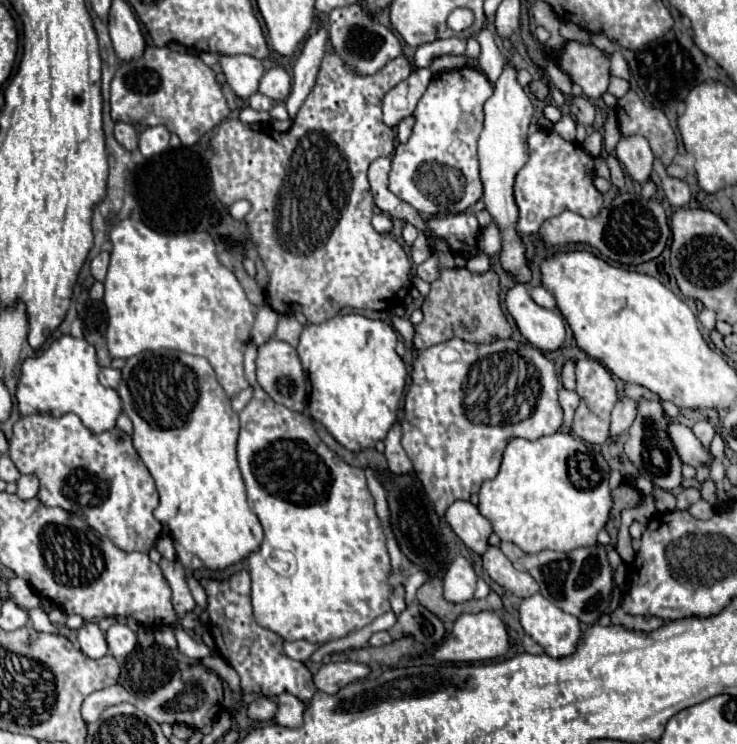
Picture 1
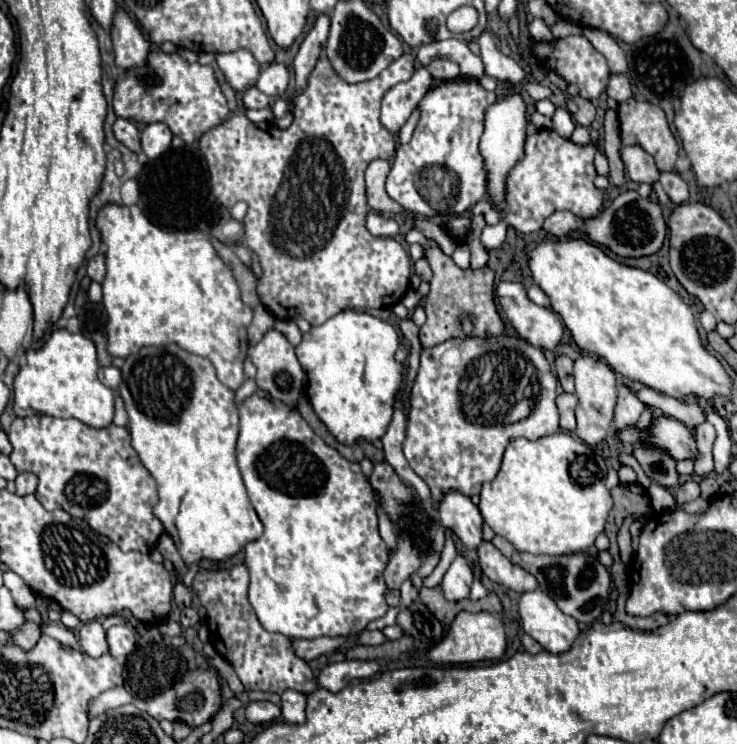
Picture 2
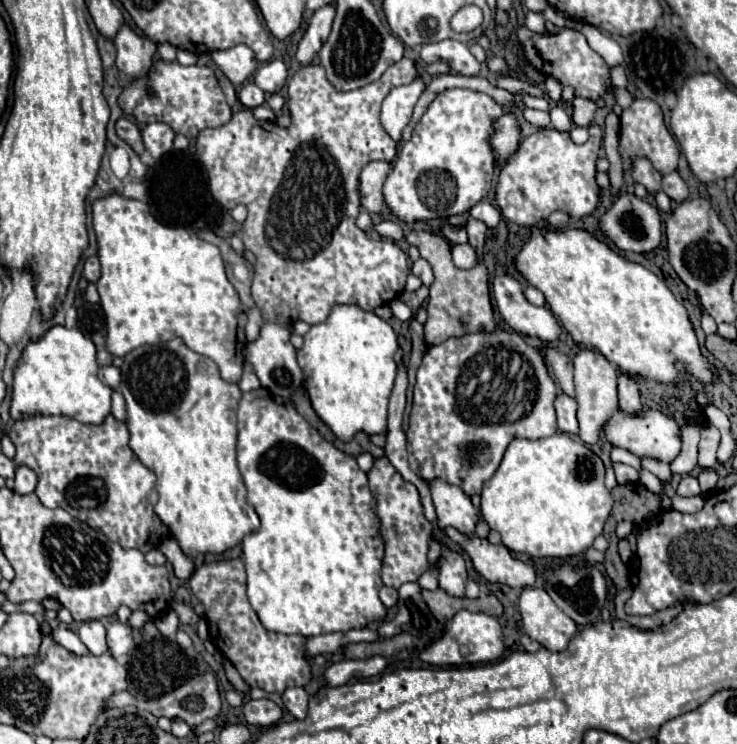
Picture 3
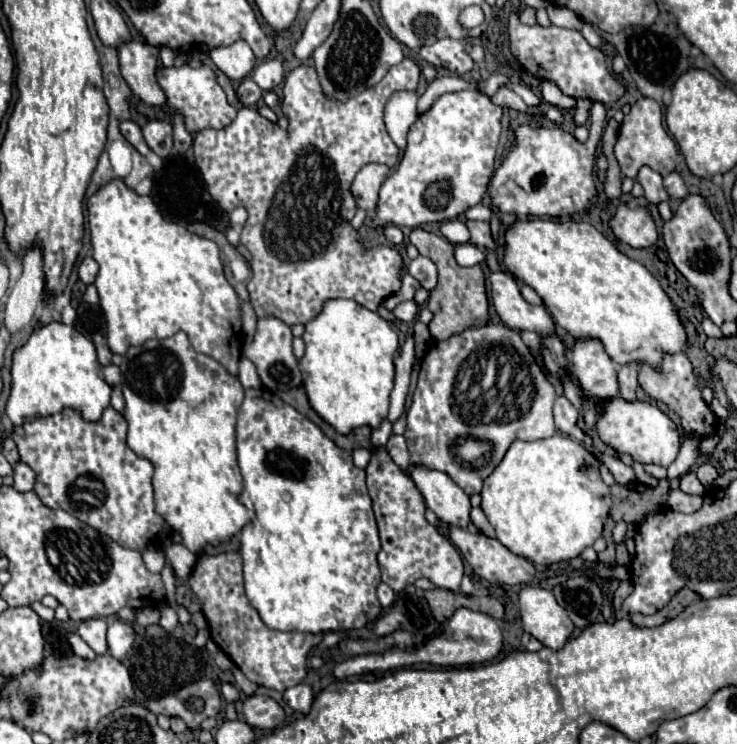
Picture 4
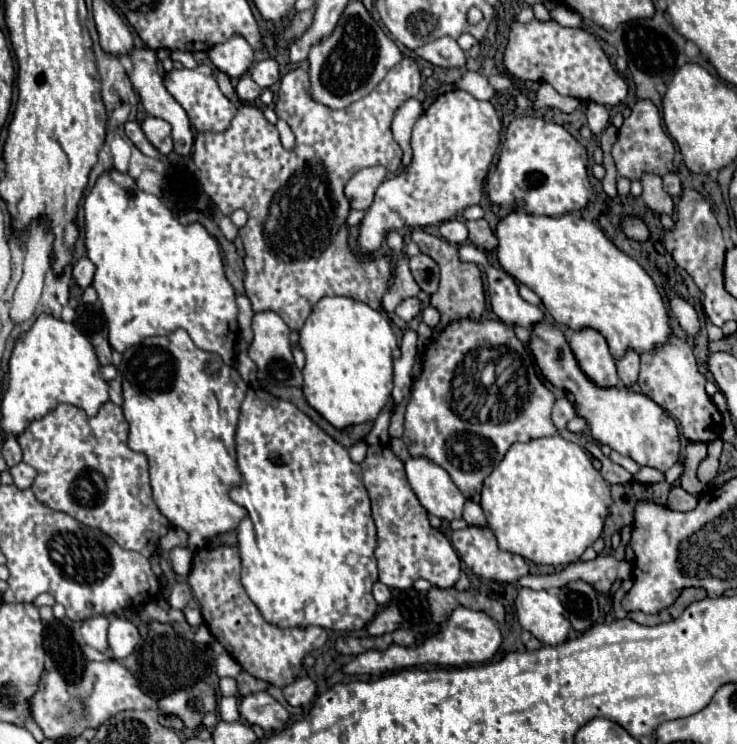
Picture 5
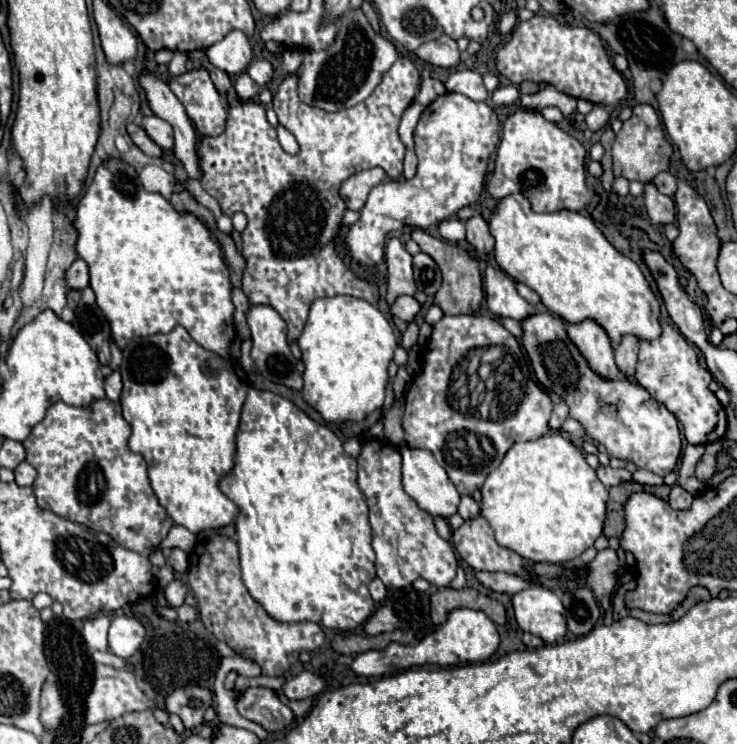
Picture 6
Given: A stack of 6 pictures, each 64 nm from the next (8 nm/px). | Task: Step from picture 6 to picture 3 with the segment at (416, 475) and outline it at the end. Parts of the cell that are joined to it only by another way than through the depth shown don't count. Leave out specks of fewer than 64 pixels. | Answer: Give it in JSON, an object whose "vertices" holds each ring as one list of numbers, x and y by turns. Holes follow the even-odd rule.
{"vertices":[[442,478,426,480,426,484,432,494,432,502,434,502,434,508,438,514,440,528,454,526,456,530,460,530,464,534,472,534,472,530,478,522,478,516,476,516,476,508,472,506,472,502,464,494,464,490,444,482]]}

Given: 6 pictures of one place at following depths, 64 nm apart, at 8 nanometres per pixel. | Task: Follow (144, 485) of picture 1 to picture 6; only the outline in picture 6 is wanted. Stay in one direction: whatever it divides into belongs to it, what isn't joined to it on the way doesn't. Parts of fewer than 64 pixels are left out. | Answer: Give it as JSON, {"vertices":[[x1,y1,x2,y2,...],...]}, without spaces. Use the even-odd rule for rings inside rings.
{"vertices":[[102,398,88,406,68,406,64,402,52,404,44,420,32,428,32,434,22,444,26,448,26,460,38,472,32,488,40,508,52,510,54,514,70,522,84,524,96,532,104,532,126,550,148,556,160,546,174,522,166,514,164,506,158,502,150,486,144,458,140,454,130,452,128,438,130,424,122,418,120,404]]}

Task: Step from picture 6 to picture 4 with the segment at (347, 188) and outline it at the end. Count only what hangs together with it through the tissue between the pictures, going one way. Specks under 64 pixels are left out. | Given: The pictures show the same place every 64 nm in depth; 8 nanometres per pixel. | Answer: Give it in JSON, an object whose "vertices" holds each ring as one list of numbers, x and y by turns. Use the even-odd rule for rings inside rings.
{"vertices":[[366,164,354,178,352,182,352,196,356,200,356,206,370,212,376,208,376,198,378,198,378,190,382,186,382,178,386,178,390,174,388,166,382,164]]}

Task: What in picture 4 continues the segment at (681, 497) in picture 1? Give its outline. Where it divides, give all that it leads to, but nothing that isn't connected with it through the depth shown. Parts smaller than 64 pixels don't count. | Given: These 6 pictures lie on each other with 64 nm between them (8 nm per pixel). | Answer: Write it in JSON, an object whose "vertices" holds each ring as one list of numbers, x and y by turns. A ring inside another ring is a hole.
{"vertices":[[690,470,690,472,686,472,682,478,680,478,680,488,686,492,686,494,704,494,706,492,706,488,700,484,700,480,696,478,696,472,694,470]]}

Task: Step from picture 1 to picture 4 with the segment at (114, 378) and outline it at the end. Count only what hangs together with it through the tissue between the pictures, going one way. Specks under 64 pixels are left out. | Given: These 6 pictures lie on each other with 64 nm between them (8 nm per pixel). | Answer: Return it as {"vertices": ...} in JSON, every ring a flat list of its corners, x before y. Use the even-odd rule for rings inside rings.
{"vertices":[[114,364,104,366,104,368,102,368,102,376,104,376,104,380,106,380,110,386,120,384,120,368,114,366]]}

